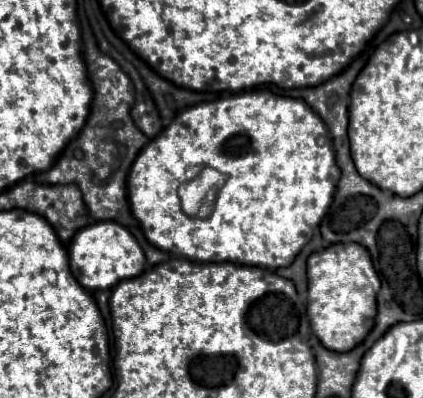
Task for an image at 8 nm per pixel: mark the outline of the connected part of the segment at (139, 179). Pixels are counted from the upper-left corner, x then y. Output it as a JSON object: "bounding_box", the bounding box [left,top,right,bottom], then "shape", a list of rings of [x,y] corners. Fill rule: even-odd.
{"bounding_box":[127,88,341,269],"shape":[[[266,88],[232,93],[217,101],[189,106],[137,155],[127,179],[133,215],[139,219],[149,243],[191,261],[233,261],[267,269],[289,267],[327,213],[335,185],[341,177],[331,145],[323,139],[327,139],[323,121],[301,99],[281,97]],[[203,167],[213,167],[227,175],[227,181],[217,195],[215,209],[207,219],[183,213],[177,195],[179,185],[195,179]]]}

